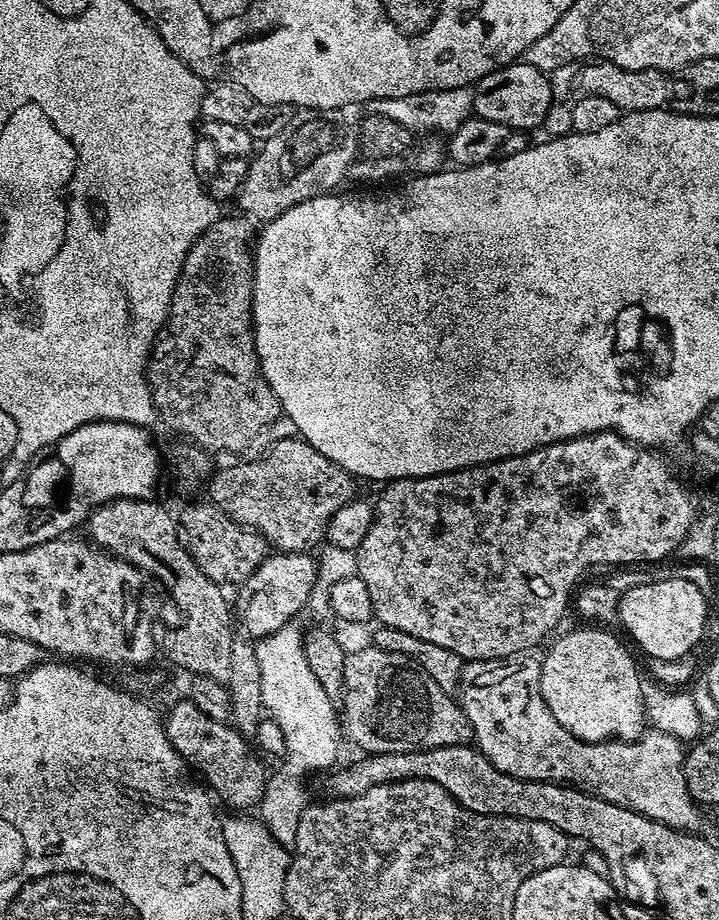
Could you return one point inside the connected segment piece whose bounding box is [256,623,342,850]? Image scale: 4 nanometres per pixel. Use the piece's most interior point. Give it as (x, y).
(294, 699)

